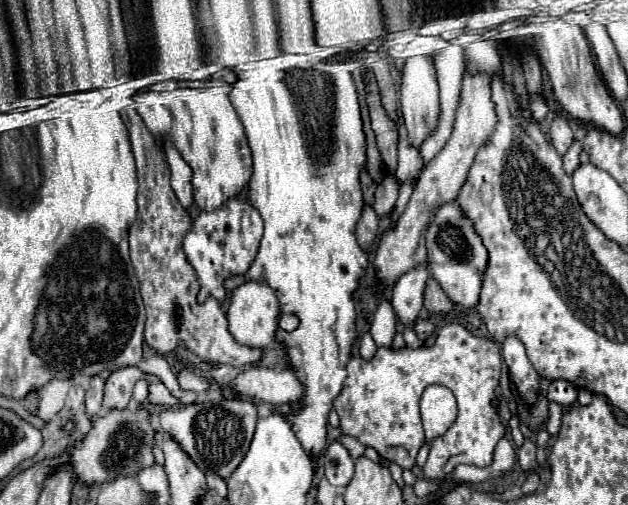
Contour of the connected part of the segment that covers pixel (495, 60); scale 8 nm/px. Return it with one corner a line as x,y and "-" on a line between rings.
485,39
475,41
463,47
465,51
465,65
469,71
483,71
483,73
499,73
501,69
501,55
497,41

